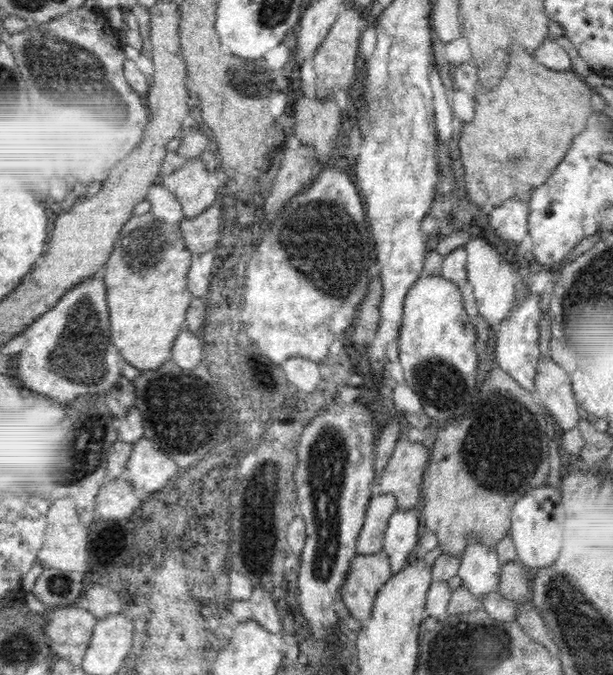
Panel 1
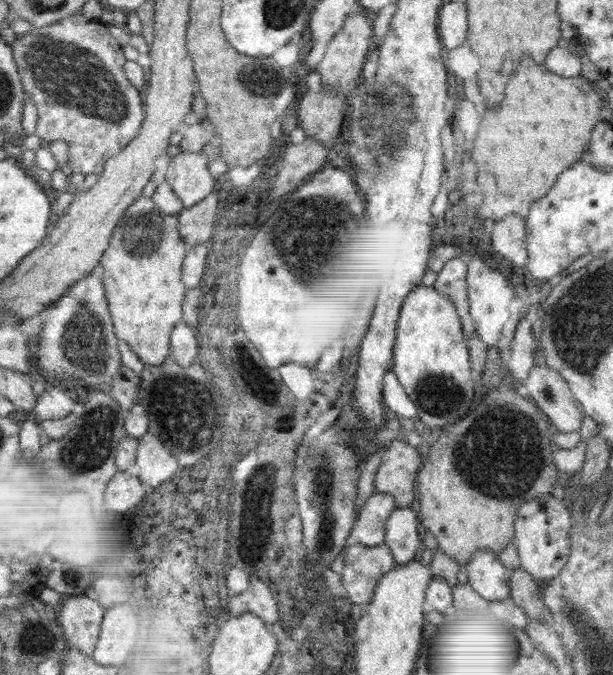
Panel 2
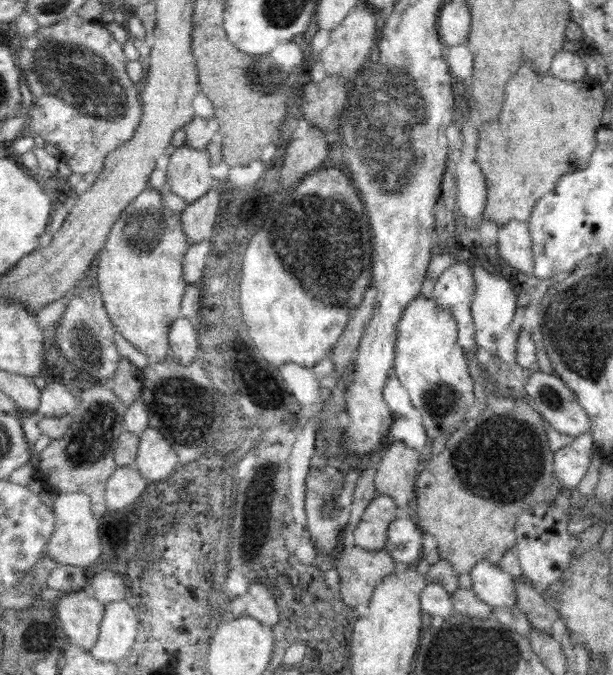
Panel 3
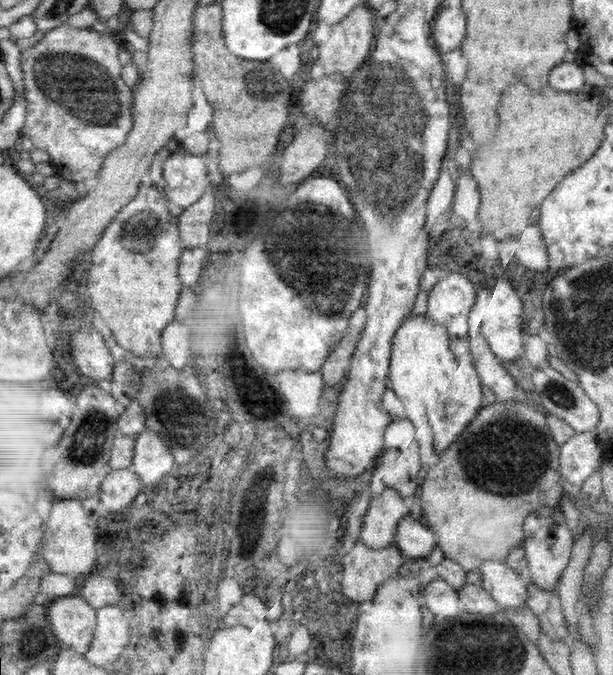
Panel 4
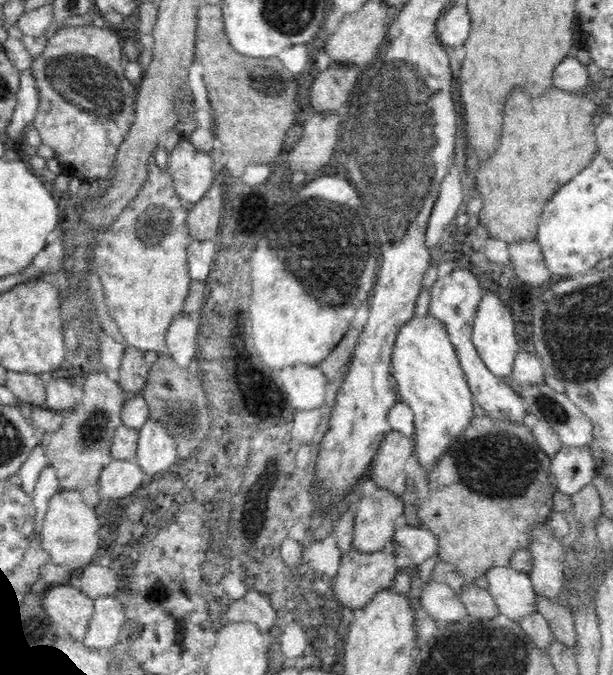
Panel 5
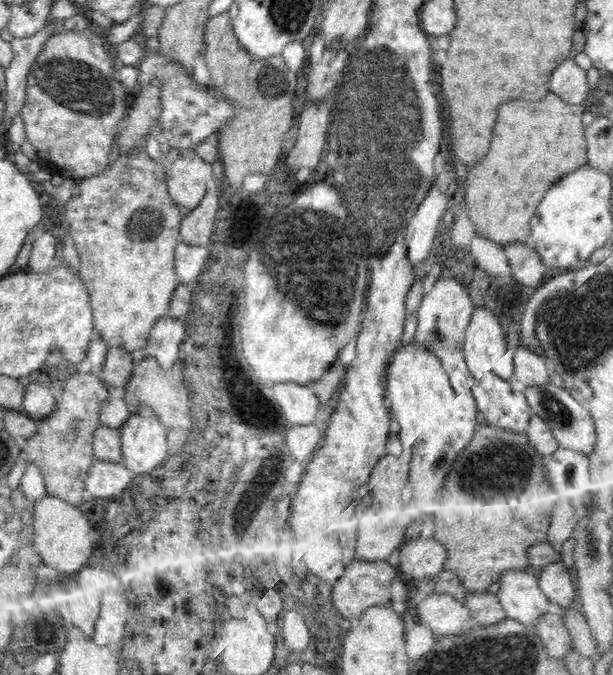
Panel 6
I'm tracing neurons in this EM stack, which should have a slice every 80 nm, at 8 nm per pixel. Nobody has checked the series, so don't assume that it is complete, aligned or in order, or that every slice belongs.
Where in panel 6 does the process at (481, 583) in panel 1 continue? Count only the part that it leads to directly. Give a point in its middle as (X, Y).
(521, 596)

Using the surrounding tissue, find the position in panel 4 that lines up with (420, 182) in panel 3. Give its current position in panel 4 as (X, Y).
(415, 190)

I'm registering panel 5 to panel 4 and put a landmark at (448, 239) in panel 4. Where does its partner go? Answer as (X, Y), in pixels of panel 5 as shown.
(455, 232)

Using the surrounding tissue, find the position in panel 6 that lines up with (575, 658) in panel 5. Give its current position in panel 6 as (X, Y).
(584, 653)

